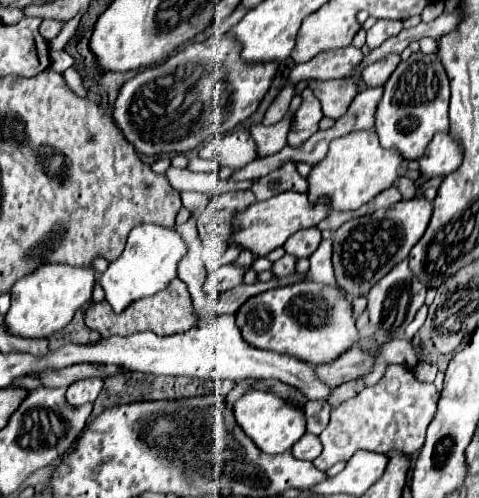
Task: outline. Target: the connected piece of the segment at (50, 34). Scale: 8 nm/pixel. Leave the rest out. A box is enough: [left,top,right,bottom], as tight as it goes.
[39,19,63,41]

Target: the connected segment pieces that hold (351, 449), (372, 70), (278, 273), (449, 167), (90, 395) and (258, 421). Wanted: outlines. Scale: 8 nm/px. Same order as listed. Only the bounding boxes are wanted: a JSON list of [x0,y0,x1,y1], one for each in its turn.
[[312,365,440,471],[362,53,400,87],[272,255,296,277],[420,131,462,177],[66,379,104,407],[234,391,306,455]]

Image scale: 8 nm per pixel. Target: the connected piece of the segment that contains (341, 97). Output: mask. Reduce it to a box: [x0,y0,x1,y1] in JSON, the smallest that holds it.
[308,79,356,119]

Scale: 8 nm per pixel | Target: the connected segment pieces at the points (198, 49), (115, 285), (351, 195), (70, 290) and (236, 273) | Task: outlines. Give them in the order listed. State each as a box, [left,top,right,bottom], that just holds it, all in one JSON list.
[[114,37,278,155],[98,223,188,313],[308,131,402,211],[4,263,96,337],[202,263,244,297]]

